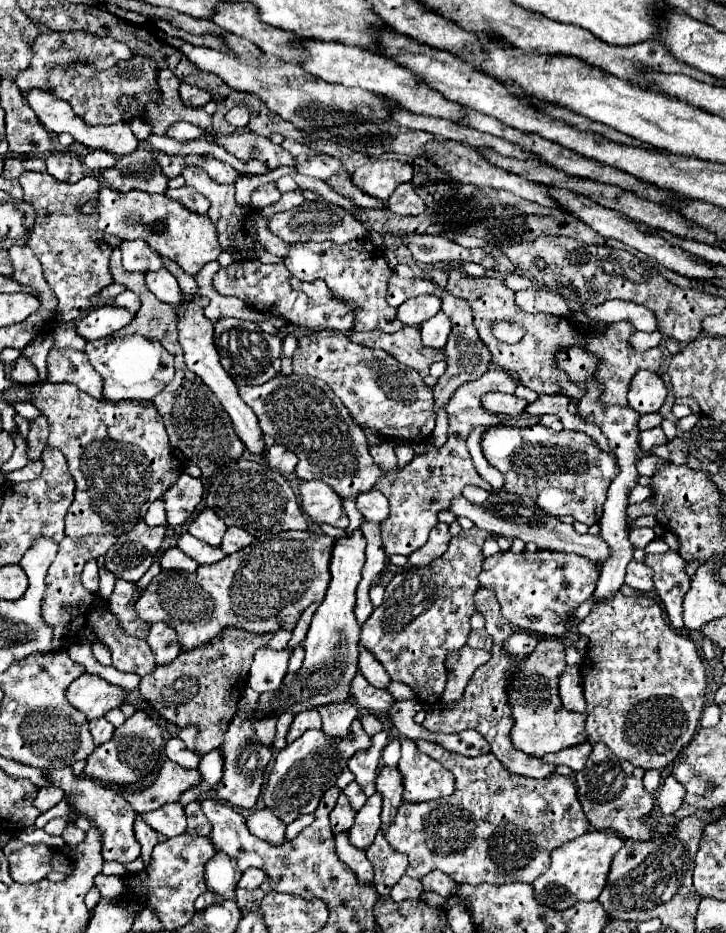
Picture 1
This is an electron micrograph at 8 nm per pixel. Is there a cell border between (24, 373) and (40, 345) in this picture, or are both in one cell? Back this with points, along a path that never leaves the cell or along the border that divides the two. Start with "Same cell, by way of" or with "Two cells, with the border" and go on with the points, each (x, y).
Two cells, with the border (22, 355), (26, 356), (31, 361), (32, 367), (36, 368), (39, 377), (38, 383)

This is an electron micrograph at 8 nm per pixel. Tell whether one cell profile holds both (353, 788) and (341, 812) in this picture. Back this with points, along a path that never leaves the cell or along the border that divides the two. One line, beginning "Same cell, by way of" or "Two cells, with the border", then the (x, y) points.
Two cells, with the border (342, 793), (347, 797), (348, 805), (356, 813)

